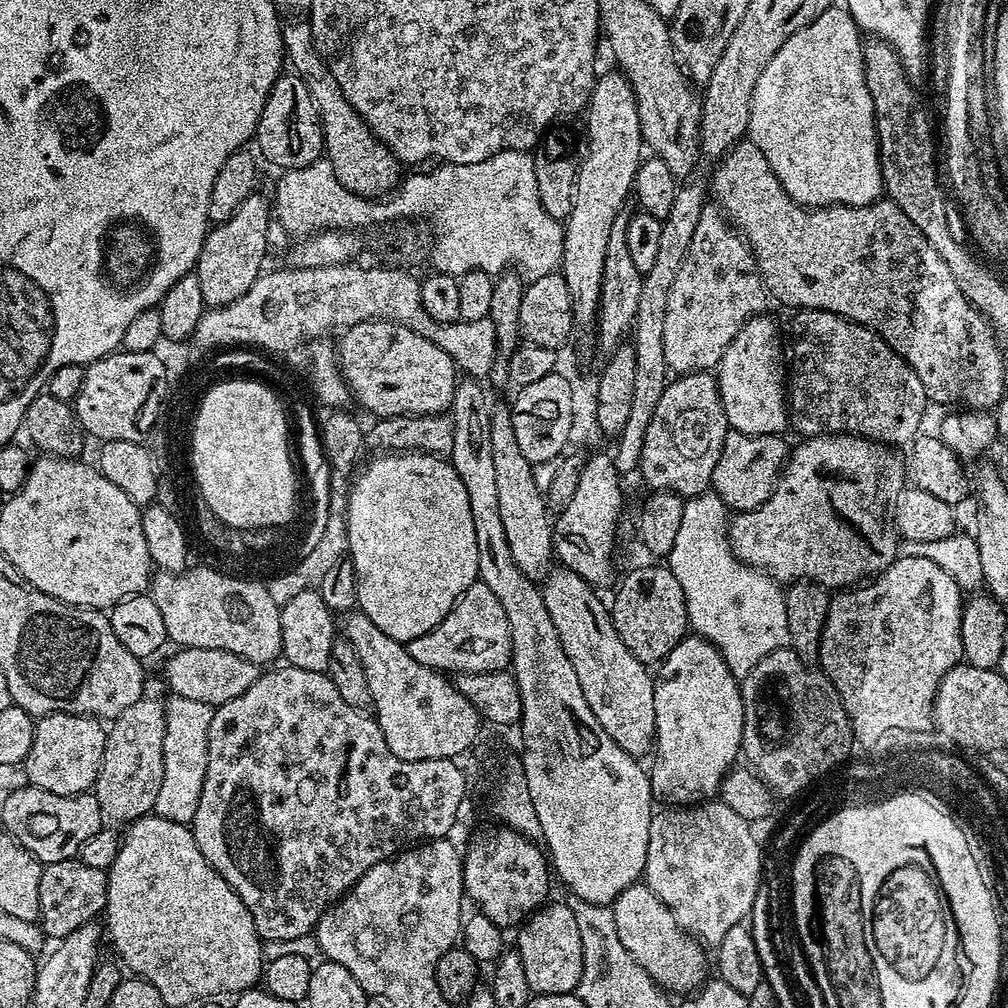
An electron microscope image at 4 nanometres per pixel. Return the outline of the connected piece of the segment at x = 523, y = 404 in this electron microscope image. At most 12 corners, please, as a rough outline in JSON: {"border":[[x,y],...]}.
{"border":[[550,373],[511,403],[514,436],[532,464],[567,449],[570,385]]}

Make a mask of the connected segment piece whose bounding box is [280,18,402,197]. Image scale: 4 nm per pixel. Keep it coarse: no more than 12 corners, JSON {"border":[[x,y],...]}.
{"border":[[311,23],[280,29],[324,127],[326,158],[356,195],[379,197],[401,161],[350,106]]}

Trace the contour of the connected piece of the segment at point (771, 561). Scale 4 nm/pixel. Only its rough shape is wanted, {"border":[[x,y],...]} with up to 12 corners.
{"border":[[804,438],[728,545],[777,582],[883,572],[906,460]]}

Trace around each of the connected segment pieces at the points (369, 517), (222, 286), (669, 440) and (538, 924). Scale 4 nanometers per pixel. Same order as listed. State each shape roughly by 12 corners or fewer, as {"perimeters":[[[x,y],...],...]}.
{"perimeters":[[[380,454],[351,481],[359,611],[432,632],[477,583],[451,459]],[[253,194],[204,238],[194,274],[208,308],[265,267],[270,204]],[[677,375],[646,426],[638,476],[712,487],[729,430],[715,375]],[[567,902],[519,925],[514,951],[541,996],[575,993],[582,938]]]}

